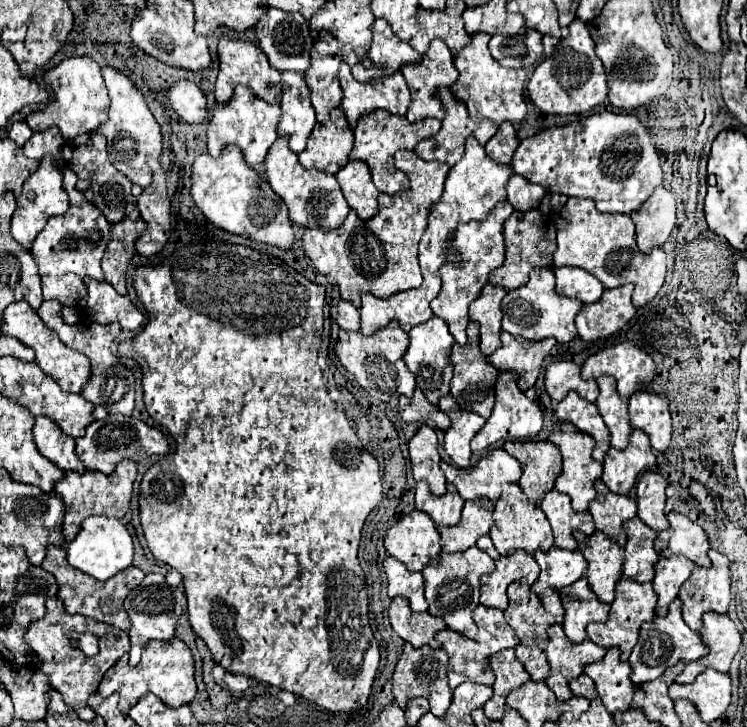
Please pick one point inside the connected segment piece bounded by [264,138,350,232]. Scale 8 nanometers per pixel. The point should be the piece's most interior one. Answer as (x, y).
(314, 199)

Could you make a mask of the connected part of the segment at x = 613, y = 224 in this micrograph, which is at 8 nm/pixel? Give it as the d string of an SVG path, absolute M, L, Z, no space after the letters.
M568 198L556 216L558 250L554 252L554 268L578 266L596 276L604 288L618 288L634 284L632 302L636 308L646 306L662 288L666 276L666 254L662 248L652 254L642 254L634 238L634 222L626 214L604 214L598 212L592 200Z

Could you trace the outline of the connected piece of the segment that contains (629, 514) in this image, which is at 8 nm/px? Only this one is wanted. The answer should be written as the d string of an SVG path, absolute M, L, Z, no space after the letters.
M602 480L596 482L596 498L590 502L588 512L596 522L596 530L604 532L612 542L624 546L624 522L636 516L636 502L628 496L610 492Z

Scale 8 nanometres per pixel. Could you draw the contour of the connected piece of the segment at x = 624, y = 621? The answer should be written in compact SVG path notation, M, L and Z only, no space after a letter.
M622 578L616 584L616 598L610 606L608 620L602 624L588 626L588 638L602 648L612 648L612 646L620 648L620 658L628 660L632 648L636 646L642 622L650 622L654 618L654 606L656 606L656 592L652 590L652 584L638 584L628 578Z

